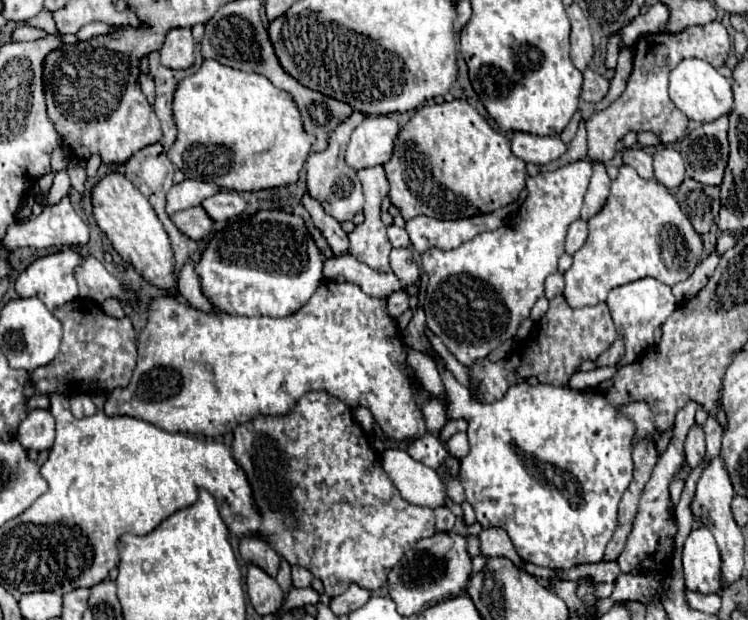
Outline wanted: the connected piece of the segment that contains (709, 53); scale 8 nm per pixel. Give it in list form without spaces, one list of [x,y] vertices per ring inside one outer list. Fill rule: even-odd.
[[[710,21],[706,25],[694,25],[686,27],[682,33],[658,33],[638,39],[634,45],[634,65],[628,79],[628,85],[624,93],[612,103],[608,109],[594,113],[594,117],[586,123],[588,129],[588,157],[592,161],[606,163],[614,157],[618,141],[628,131],[652,131],[660,135],[662,145],[678,143],[686,129],[688,129],[688,117],[676,109],[676,105],[668,97],[668,75],[670,71],[688,57],[698,57],[714,65],[716,69],[724,65],[728,53],[730,53],[730,39],[726,33],[726,27],[718,21]],[[644,51],[644,53],[642,53]]]

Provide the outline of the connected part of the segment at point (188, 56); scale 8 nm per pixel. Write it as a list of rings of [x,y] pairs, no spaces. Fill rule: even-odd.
[[[170,29],[160,49],[160,63],[170,69],[188,69],[194,65],[194,47],[196,43],[190,29]]]

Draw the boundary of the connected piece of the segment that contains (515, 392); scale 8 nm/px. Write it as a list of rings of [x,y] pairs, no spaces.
[[[436,363],[436,365],[438,365],[438,371],[440,371],[440,375],[442,375],[444,387],[446,387],[446,391],[448,391],[448,407],[446,407],[446,415],[448,415],[450,419],[466,419],[466,421],[468,421],[468,431],[466,431],[466,433],[468,433],[468,439],[470,439],[470,453],[462,459],[460,475],[458,475],[458,477],[460,477],[460,483],[462,483],[462,487],[464,487],[464,491],[466,491],[466,499],[468,499],[468,503],[470,503],[470,505],[474,507],[474,511],[476,511],[476,519],[478,519],[478,523],[480,523],[482,527],[502,527],[502,529],[510,535],[510,539],[512,539],[512,543],[514,543],[518,555],[520,555],[522,559],[526,559],[526,561],[532,561],[532,563],[540,565],[540,567],[550,567],[550,569],[570,569],[570,567],[576,567],[576,565],[582,565],[582,563],[600,563],[602,557],[604,557],[604,549],[606,549],[606,545],[608,545],[608,541],[612,539],[612,533],[614,533],[614,529],[616,529],[616,515],[618,515],[618,503],[620,503],[620,497],[622,497],[622,493],[628,489],[628,485],[630,485],[630,481],[632,481],[632,469],[634,469],[634,463],[632,463],[634,423],[632,423],[630,419],[626,419],[624,415],[620,415],[620,413],[606,401],[606,397],[600,395],[600,393],[580,393],[580,391],[572,391],[570,387],[554,387],[554,385],[544,385],[544,383],[530,385],[530,383],[526,383],[526,381],[520,381],[520,383],[512,385],[512,387],[506,391],[506,395],[504,395],[502,399],[498,399],[498,401],[494,401],[494,403],[478,403],[476,399],[470,397],[470,391],[468,391],[464,385],[460,385],[460,383],[454,379],[454,375],[452,375],[442,363]]]

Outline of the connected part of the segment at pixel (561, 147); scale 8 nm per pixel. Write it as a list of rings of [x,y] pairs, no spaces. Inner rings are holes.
[[[516,131],[512,137],[512,153],[526,163],[544,165],[562,157],[566,151],[568,151],[568,143],[564,143],[558,135],[540,137],[540,135]]]

